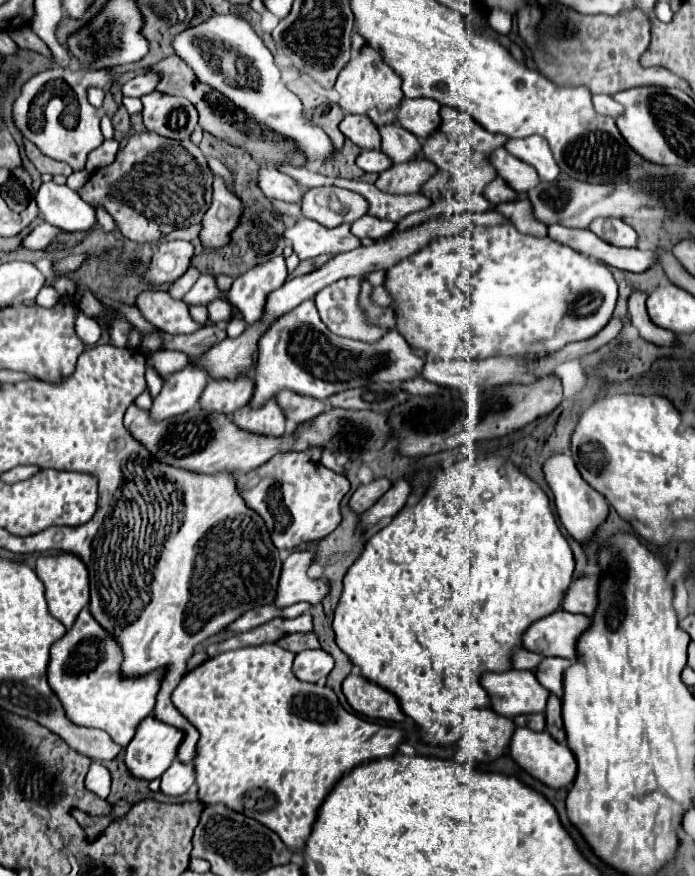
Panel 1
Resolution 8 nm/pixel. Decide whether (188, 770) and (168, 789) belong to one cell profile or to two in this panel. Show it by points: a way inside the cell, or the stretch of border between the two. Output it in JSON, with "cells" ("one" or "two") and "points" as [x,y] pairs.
{"cells":"one","points":[[177,779]]}

